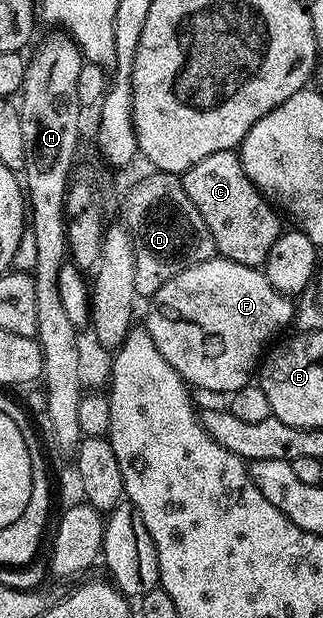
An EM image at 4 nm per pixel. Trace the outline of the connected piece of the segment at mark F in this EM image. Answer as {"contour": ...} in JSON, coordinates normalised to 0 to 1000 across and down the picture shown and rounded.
{"contour":[[[663,414],[638,424],[582,430],[517,453],[517,460],[474,476],[467,494],[474,497],[452,505],[443,528],[467,550],[480,550],[480,563],[492,563],[505,583],[517,583],[517,589],[529,589],[588,626],[613,625],[659,638],[706,641],[774,623],[827,561],[873,539],[867,534],[882,526],[892,529],[904,523],[913,489],[898,477],[867,476],[799,432],[728,427]]]}

